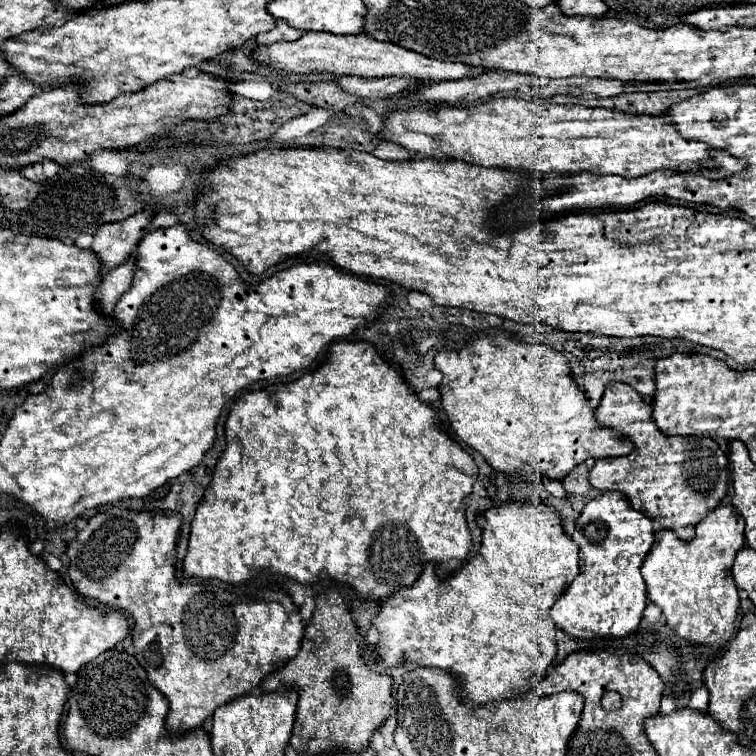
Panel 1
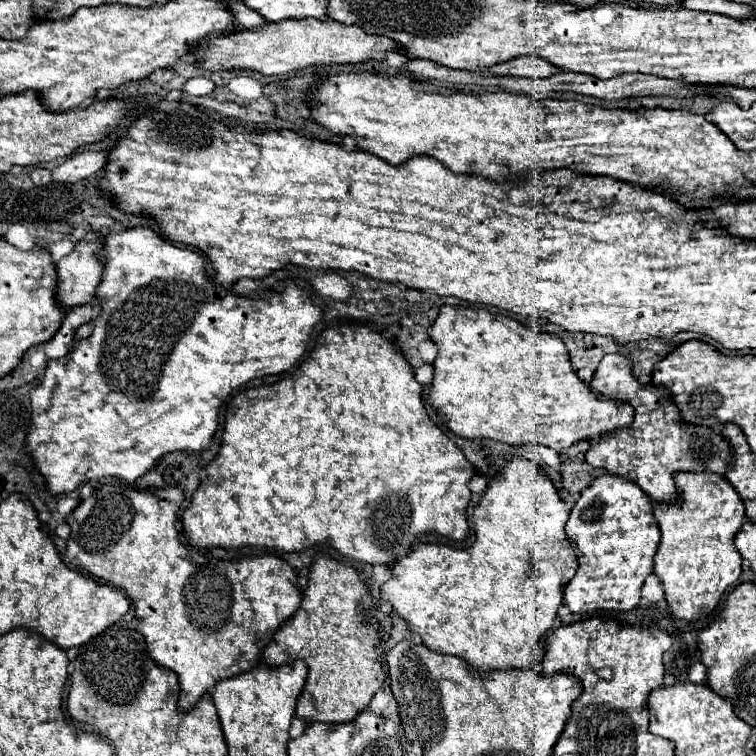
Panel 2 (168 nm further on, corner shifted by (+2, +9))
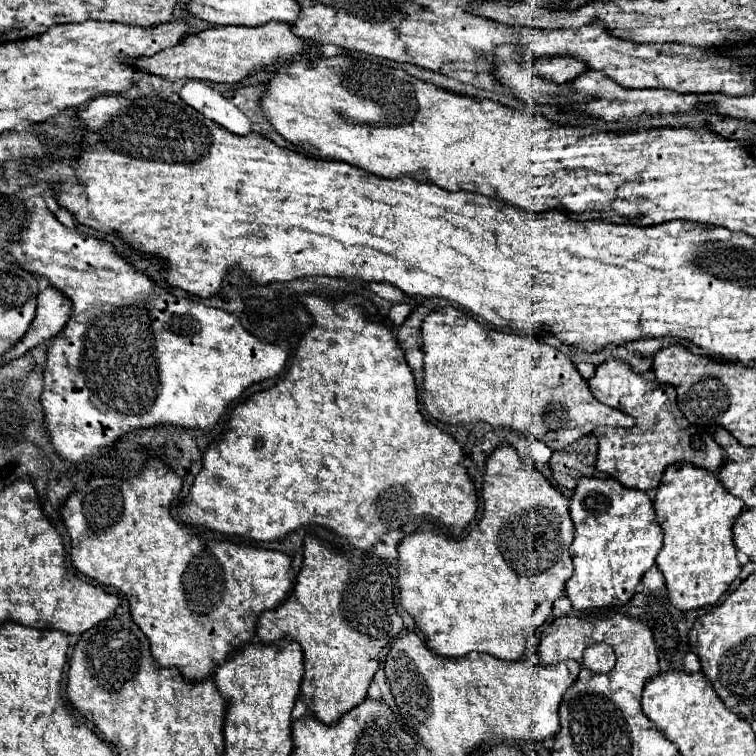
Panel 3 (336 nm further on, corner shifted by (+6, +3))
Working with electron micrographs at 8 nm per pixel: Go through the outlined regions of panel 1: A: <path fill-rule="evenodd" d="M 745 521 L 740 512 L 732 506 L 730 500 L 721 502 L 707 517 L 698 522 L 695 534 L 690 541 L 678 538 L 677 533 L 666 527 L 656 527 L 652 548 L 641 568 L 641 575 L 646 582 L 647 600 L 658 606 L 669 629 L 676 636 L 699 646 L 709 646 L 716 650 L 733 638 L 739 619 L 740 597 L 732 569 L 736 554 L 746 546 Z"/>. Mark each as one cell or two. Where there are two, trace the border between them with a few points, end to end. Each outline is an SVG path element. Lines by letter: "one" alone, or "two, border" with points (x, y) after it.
A: one

